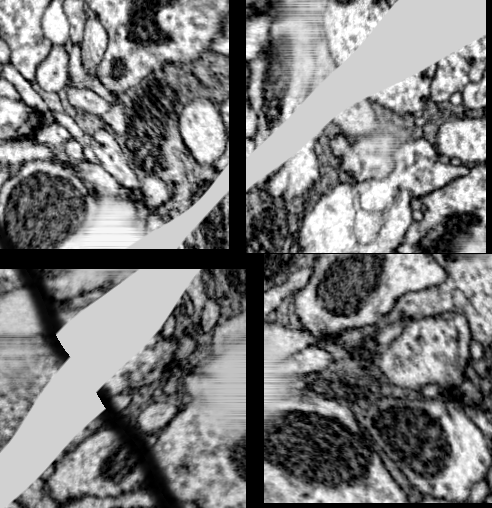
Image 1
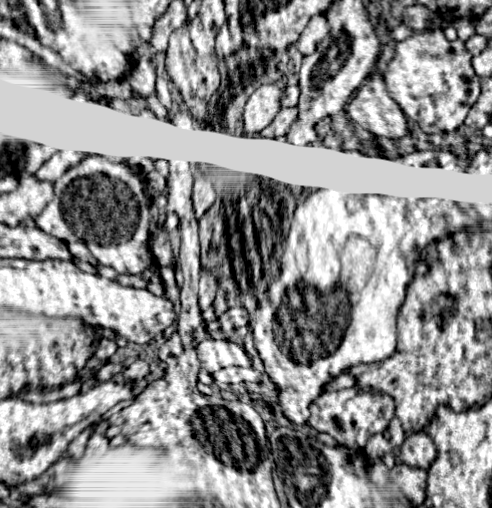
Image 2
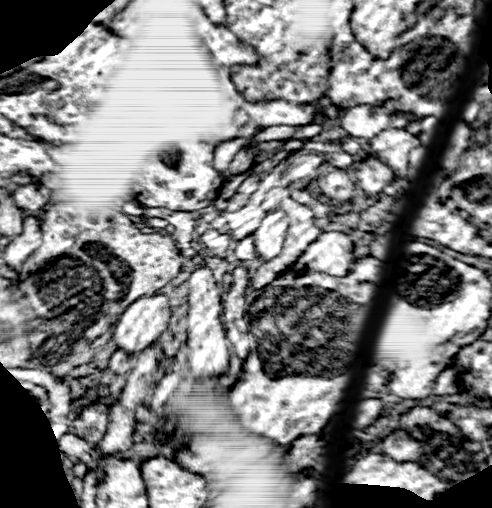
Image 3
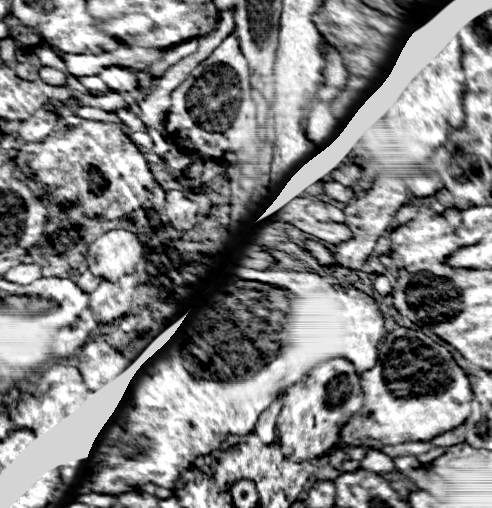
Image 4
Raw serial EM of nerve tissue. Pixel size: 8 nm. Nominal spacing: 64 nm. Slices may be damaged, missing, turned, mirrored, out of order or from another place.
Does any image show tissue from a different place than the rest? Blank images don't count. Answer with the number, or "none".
none

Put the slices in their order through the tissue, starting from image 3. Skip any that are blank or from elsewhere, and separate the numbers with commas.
3, 4, 2, 1

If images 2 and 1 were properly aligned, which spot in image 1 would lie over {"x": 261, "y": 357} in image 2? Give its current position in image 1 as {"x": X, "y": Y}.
{"x": 307, "y": 336}

